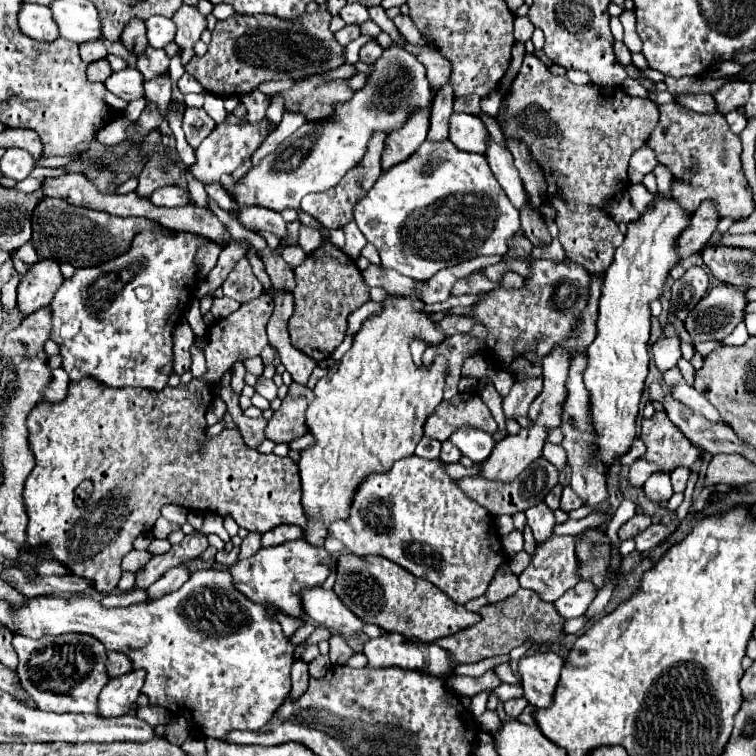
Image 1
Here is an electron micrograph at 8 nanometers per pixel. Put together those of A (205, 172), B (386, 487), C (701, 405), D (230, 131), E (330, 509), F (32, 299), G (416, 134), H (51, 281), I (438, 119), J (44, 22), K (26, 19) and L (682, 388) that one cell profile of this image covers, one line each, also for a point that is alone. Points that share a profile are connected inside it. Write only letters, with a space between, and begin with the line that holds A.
A D
B
C L
E
F H
G
I
J K

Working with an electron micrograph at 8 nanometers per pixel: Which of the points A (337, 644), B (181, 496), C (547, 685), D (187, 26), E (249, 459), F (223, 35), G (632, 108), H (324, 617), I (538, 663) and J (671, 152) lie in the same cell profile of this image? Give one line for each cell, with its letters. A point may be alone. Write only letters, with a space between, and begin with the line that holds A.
A
B E
C I
D
F
G
H
J

